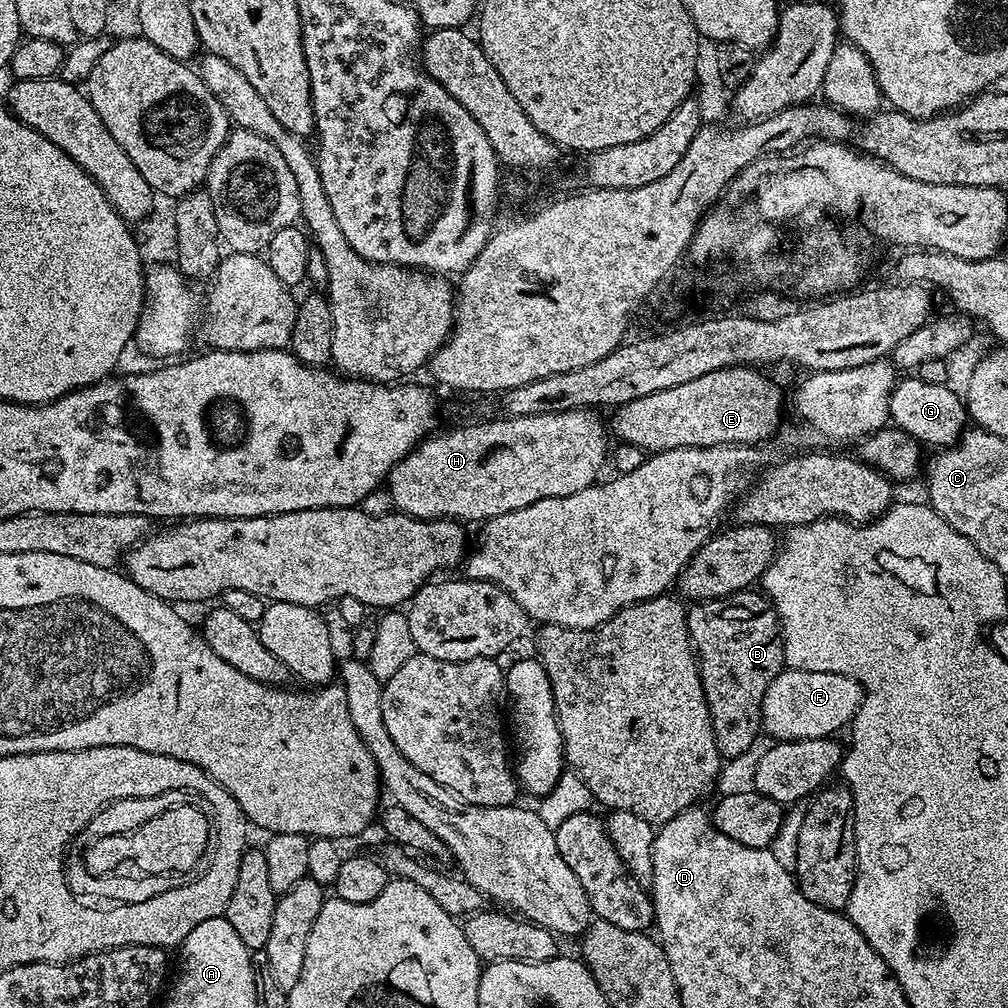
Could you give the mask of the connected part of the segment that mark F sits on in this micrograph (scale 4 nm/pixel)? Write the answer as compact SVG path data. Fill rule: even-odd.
M785 667L766 686L766 698L762 698L760 722L765 733L769 732L773 741L813 740L832 738L849 727L852 719L864 705L864 687L846 674L829 672L807 672Z

